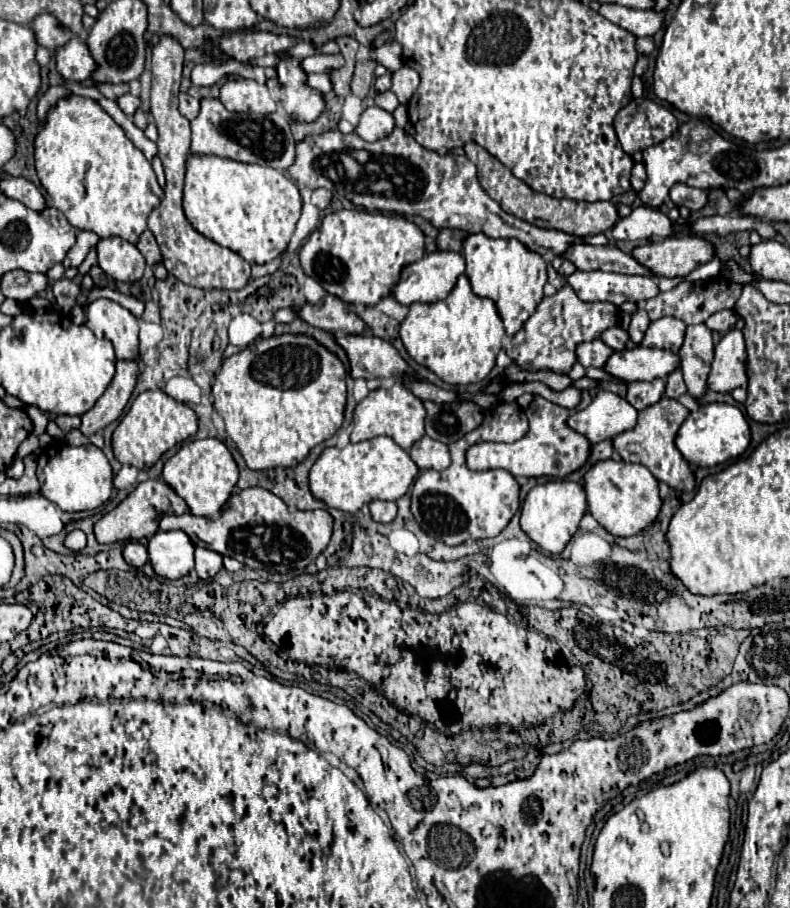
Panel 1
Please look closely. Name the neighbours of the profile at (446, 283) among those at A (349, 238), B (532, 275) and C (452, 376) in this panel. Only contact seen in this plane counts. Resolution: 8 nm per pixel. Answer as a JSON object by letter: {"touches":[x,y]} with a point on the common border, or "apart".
{"A":{"touches":[401,272]},"B":{"touches":[464,262]},"C":{"touches":[440,299]}}

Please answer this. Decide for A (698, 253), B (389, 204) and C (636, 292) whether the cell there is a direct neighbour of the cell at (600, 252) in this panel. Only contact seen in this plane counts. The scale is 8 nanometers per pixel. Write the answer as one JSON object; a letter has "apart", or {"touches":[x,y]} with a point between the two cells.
{"A":{"touches":[639,262]},"B":{"touches":[584,242]},"C":{"touches":[613,271]}}

